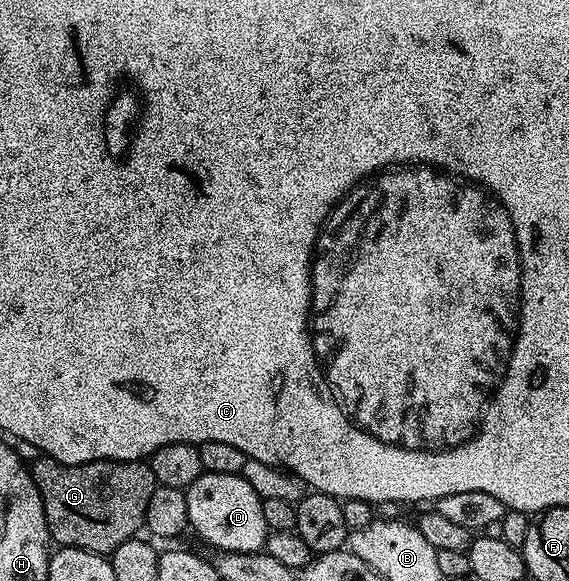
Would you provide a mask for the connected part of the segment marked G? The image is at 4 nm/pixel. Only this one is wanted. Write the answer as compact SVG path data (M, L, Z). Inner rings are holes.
M39 456L29 469L43 501L50 541L56 547L76 546L79 550L110 556L125 540L144 529L146 508L157 485L146 461L104 460L67 466L55 458Z

